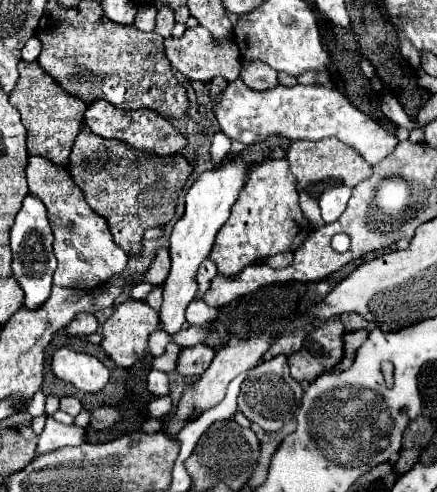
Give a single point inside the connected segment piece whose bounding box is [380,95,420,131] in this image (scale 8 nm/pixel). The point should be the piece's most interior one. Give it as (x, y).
(390, 107)

